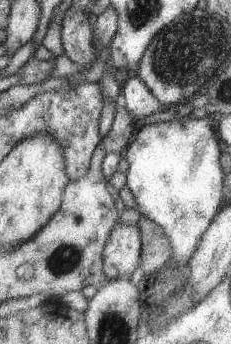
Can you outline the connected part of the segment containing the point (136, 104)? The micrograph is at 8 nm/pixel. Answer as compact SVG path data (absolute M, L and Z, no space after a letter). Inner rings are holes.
M136 73L126 76L120 91L122 104L141 121L148 118L150 114L156 114L165 109L152 94L149 86Z

